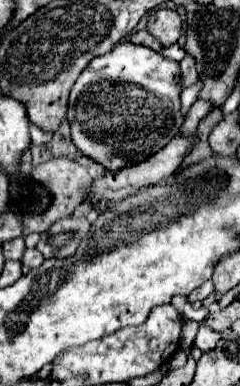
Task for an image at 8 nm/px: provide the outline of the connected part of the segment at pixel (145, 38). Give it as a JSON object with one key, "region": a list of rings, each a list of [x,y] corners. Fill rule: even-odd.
{"region":[[[141,29],[141,31],[135,31],[133,35],[131,35],[131,39],[129,39],[131,43],[135,43],[135,45],[145,45],[145,47],[149,47],[149,49],[153,49],[153,51],[161,51],[161,43],[157,43],[157,39],[153,39],[145,29]]]}

